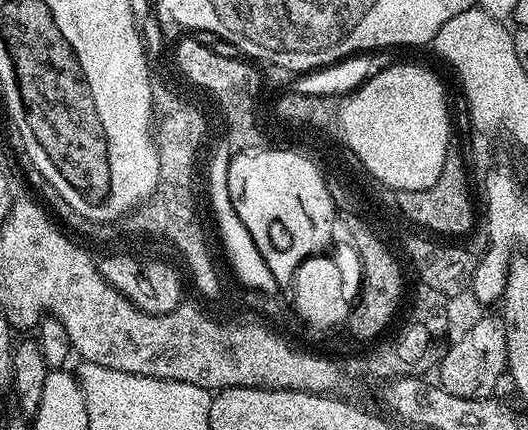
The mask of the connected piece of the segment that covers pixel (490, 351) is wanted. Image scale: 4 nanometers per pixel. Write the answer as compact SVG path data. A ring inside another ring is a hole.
M484 314L460 342L450 344L445 349L436 368L436 380L448 394L484 400L495 395L494 387L506 371L506 331L497 315Z

